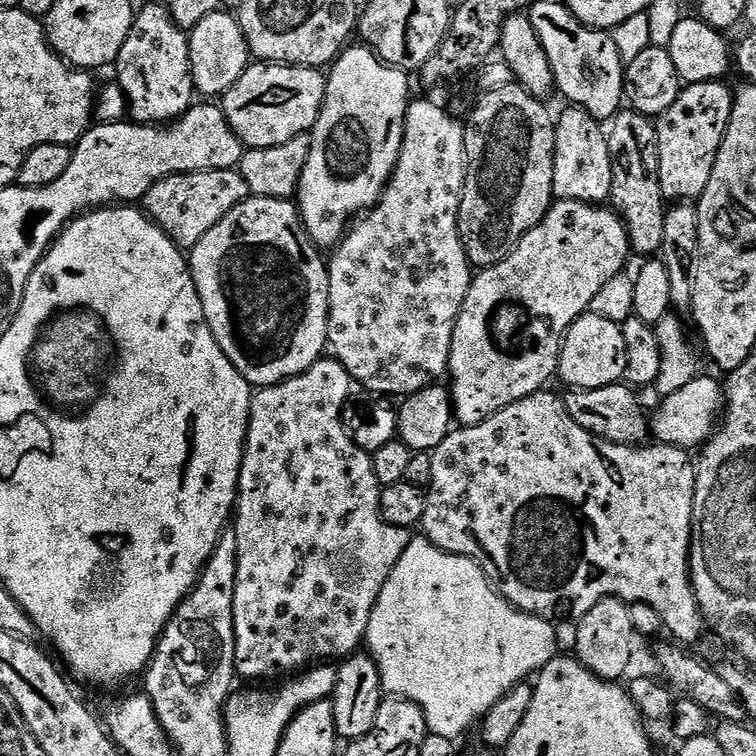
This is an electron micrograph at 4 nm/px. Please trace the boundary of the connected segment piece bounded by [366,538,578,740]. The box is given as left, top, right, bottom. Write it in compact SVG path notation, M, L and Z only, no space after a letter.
M426 538L419 539L409 539L402 558L398 558L390 578L386 578L386 586L382 586L382 594L378 594L378 602L370 614L370 622L368 623L366 652L378 666L380 671L380 687L389 697L414 702L422 710L424 720L428 724L428 730L431 735L456 740L460 738L460 735L475 720L477 723L477 721L484 717L515 684L525 683L529 678L535 677L540 669L545 668L558 655L558 649L564 654L575 653L576 643L578 642L578 630L576 629L576 624L572 622L555 624L551 620L544 619L543 616L532 616L528 612L519 612L516 607L509 604L496 591L493 581L484 575L484 571L473 560L465 556L455 556L449 552L443 552L441 548L434 546Z

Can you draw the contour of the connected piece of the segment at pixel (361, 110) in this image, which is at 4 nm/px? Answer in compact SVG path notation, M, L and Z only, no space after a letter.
M345 47L336 57L326 76L324 105L310 133L312 145L310 158L302 170L298 189L300 218L312 243L321 250L335 249L340 243L353 218L365 210L373 208L388 184L392 171L400 157L400 147L404 137L404 119L408 113L410 95L408 80L399 67L385 64L371 47Z

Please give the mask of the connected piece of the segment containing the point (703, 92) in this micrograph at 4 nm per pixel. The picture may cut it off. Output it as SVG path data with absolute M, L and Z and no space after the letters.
M707 80L705 84L690 84L680 89L680 97L655 121L656 149L658 150L658 178L660 189L668 202L696 202L706 190L706 182L710 182L712 167L716 161L718 150L722 146L722 138L728 129L732 113L733 89L727 88L724 82Z

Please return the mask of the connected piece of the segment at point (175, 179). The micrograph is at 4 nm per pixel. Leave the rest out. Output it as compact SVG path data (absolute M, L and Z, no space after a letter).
M239 170L187 172L162 178L144 195L143 211L181 250L190 250L215 224L222 222L230 210L250 193Z

